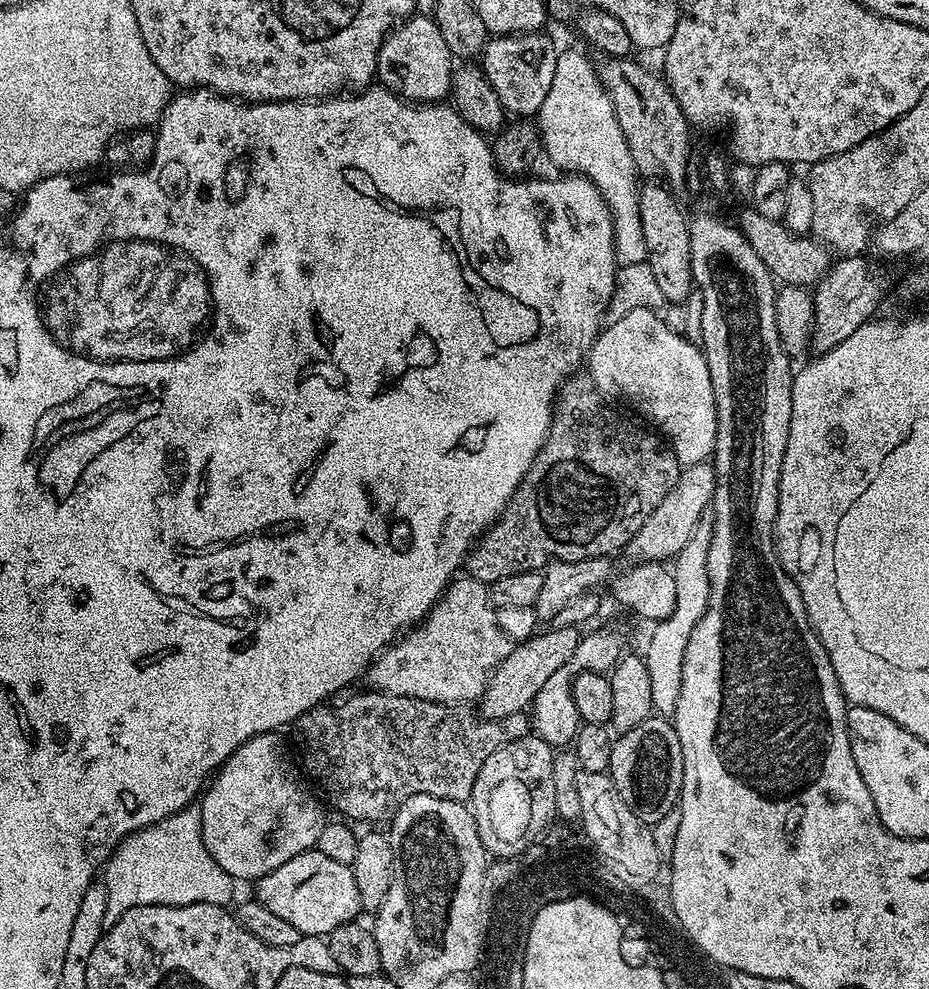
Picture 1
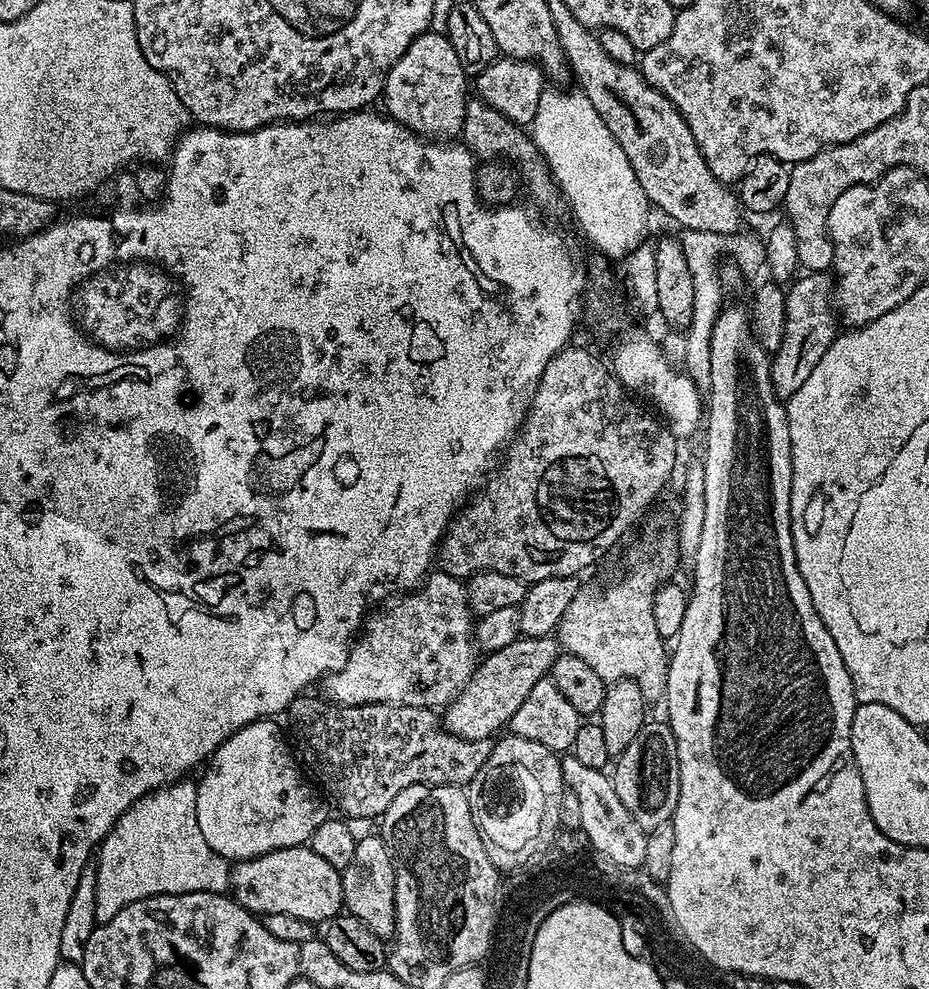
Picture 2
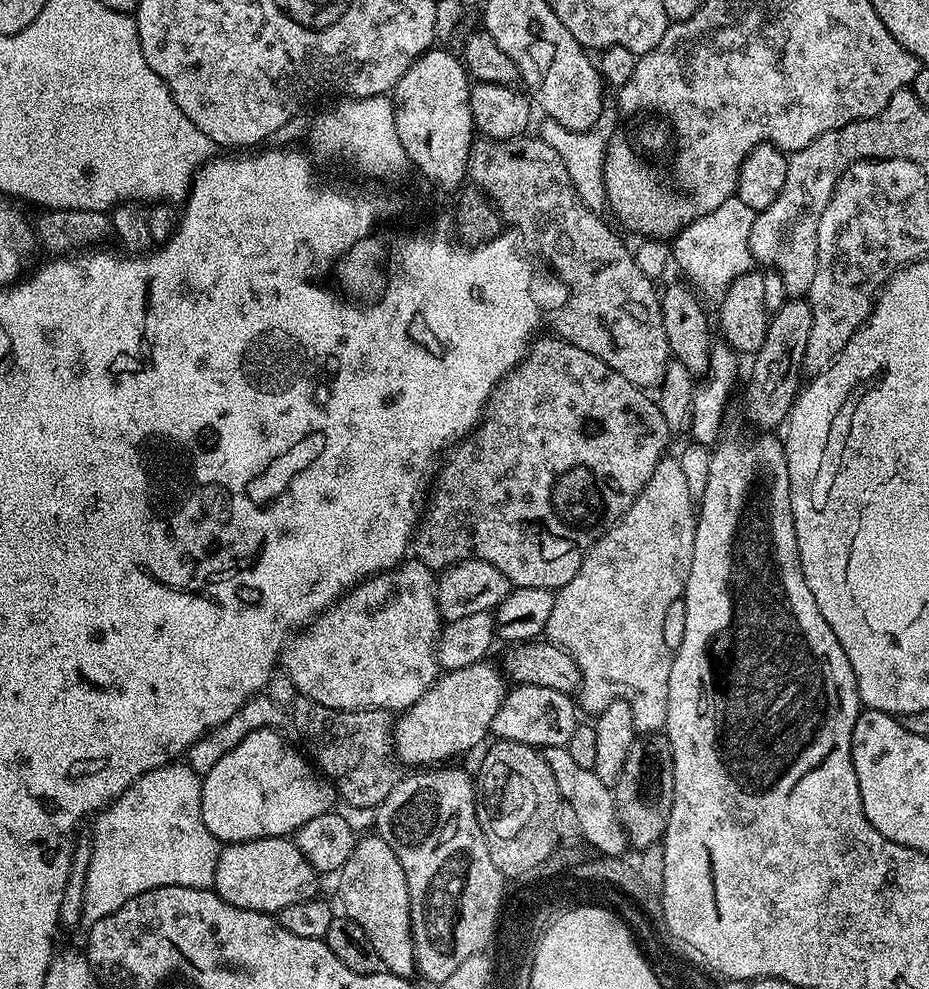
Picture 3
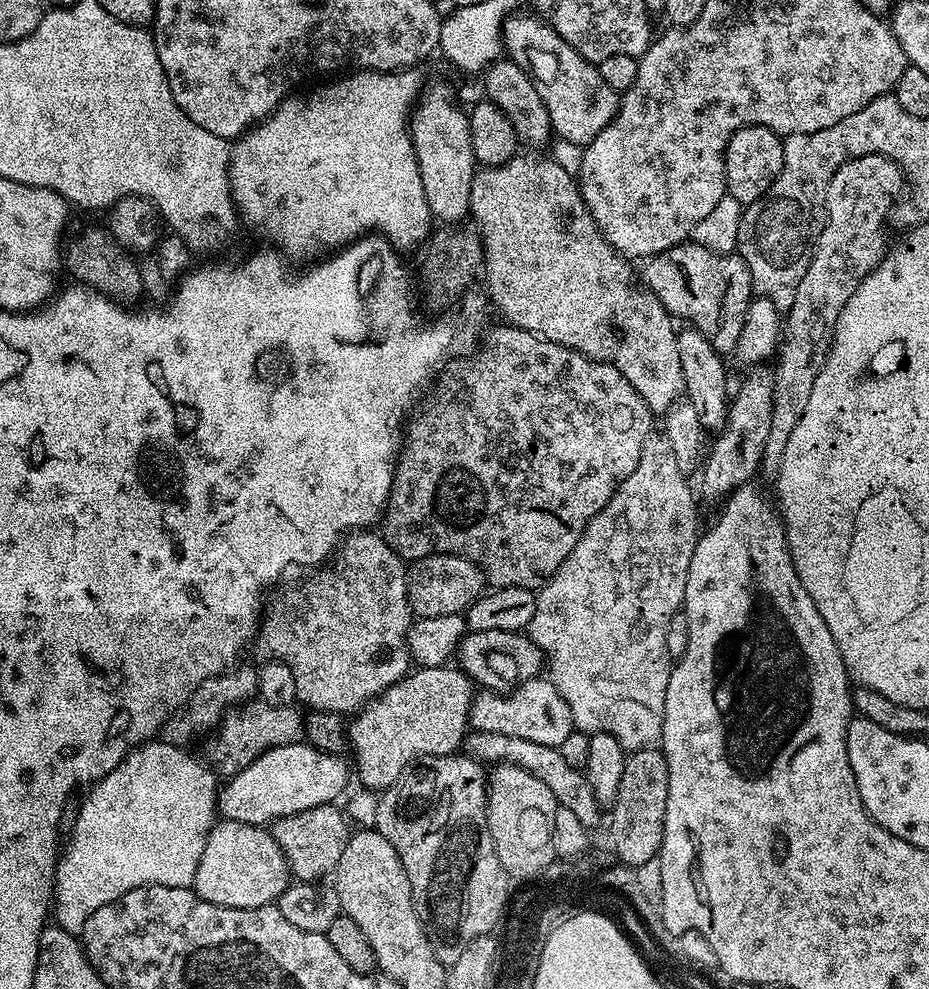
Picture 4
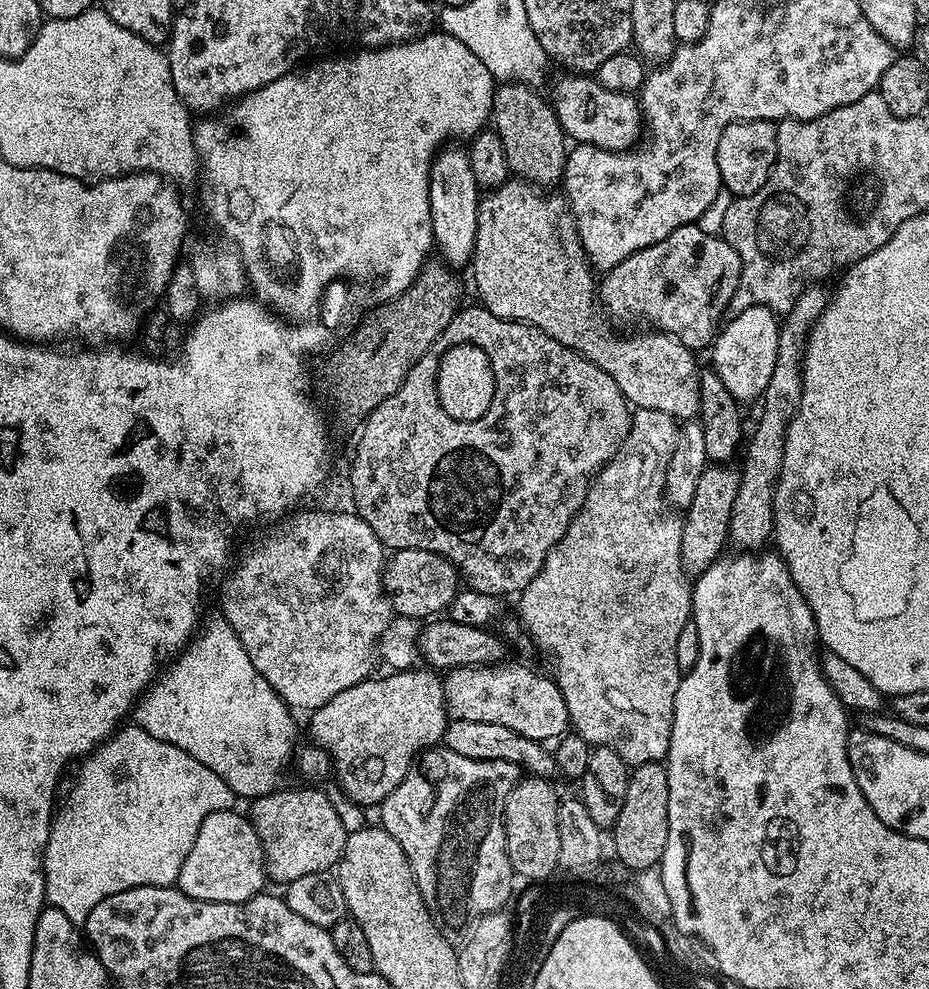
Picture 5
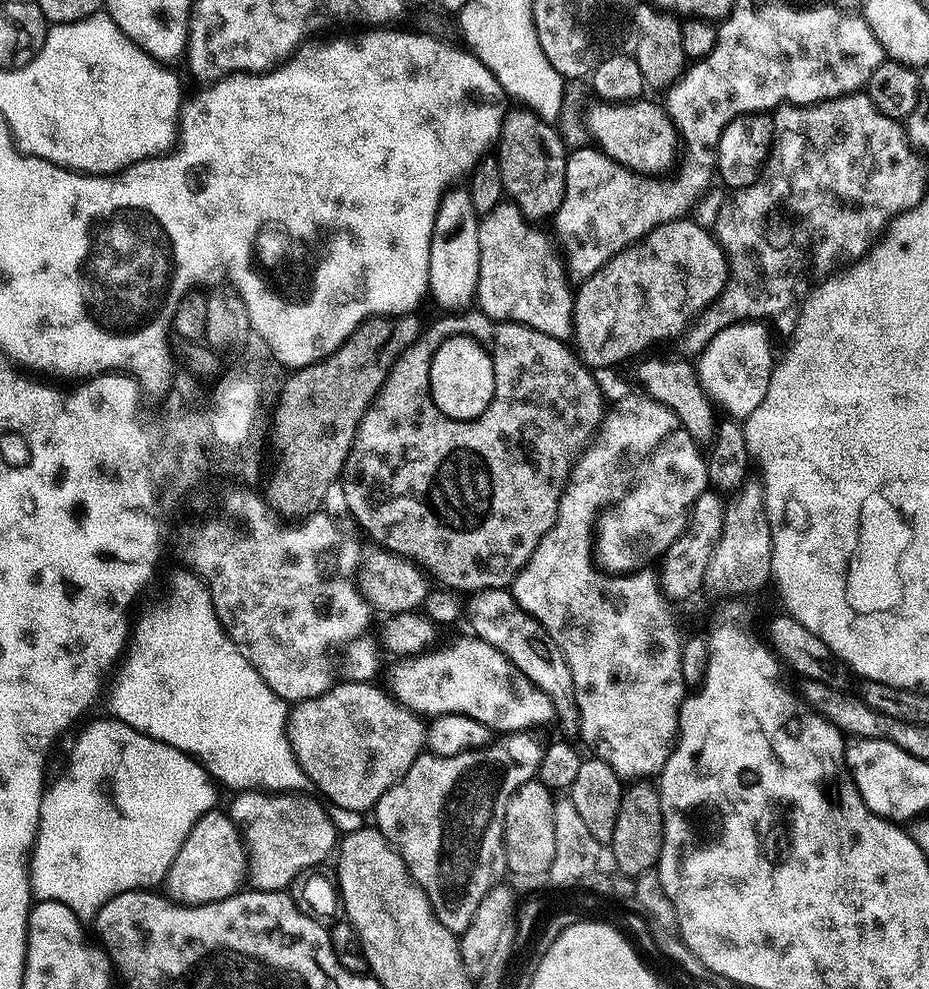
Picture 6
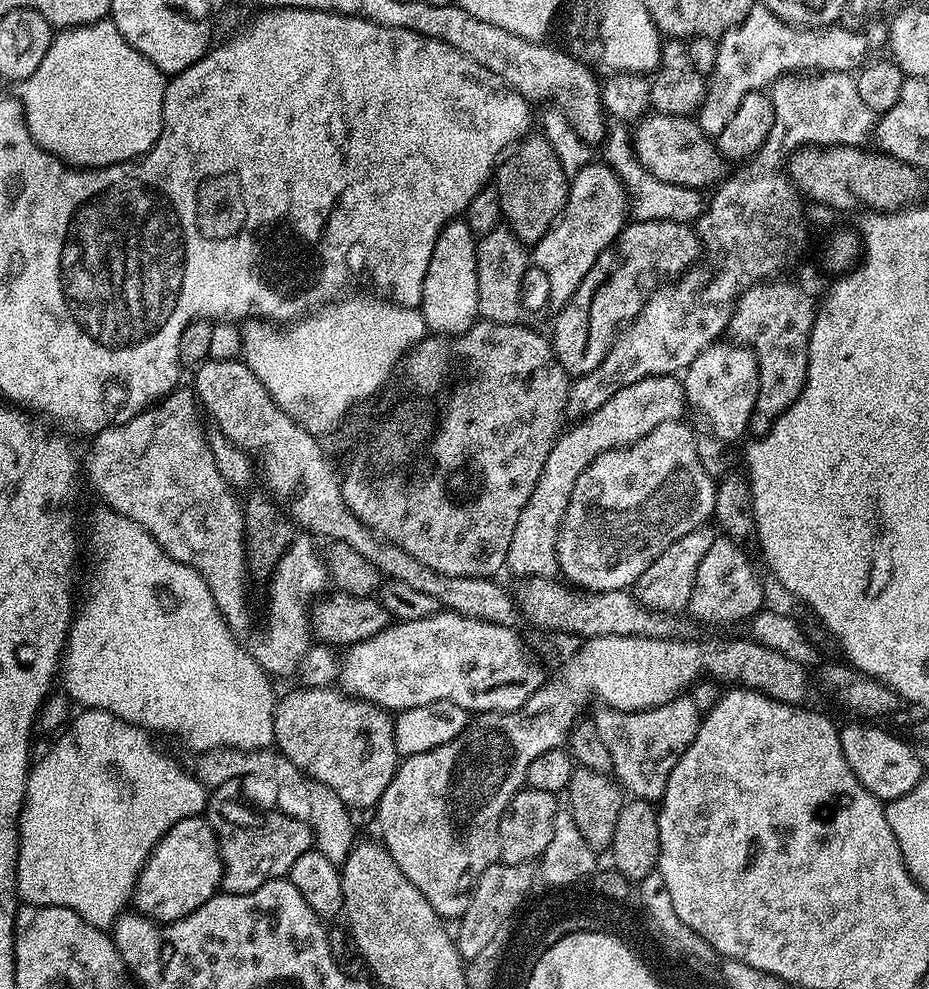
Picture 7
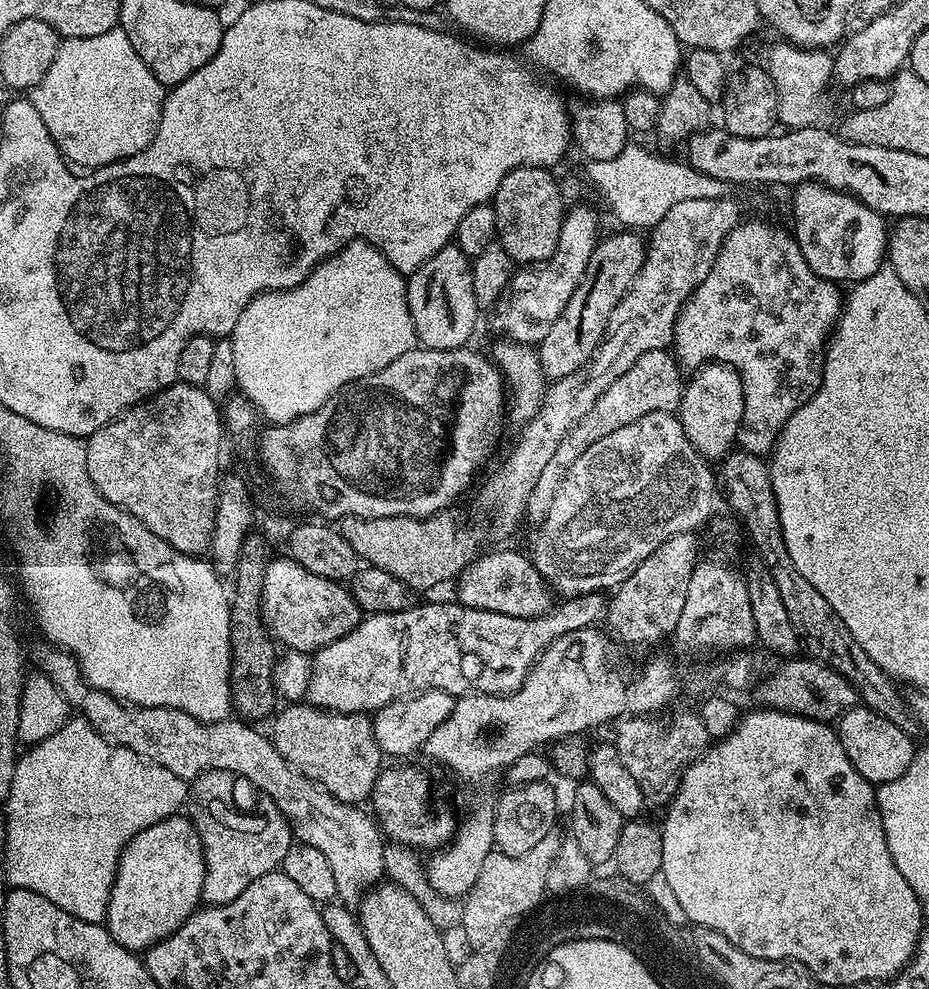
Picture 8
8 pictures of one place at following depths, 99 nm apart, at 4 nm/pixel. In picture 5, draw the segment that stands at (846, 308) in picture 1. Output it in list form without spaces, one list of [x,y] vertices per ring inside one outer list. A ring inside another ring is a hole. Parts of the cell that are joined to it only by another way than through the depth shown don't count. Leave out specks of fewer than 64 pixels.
[[[712,464],[705,467],[702,478],[698,478],[698,487],[694,498],[688,504],[682,519],[682,566],[689,577],[695,578],[707,570],[725,551],[724,543],[729,543],[728,527],[730,514],[734,510],[734,498],[738,498],[740,473],[728,464]]]

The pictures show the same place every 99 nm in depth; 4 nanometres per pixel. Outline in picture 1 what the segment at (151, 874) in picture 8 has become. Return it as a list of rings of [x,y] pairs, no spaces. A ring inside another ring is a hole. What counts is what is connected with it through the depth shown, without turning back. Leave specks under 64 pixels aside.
[[[303,852],[290,862],[282,862],[278,870],[270,870],[261,880],[255,881],[254,898],[266,910],[278,914],[290,926],[300,931],[301,937],[327,937],[338,926],[355,921],[361,915],[360,899],[358,898],[358,882],[354,882],[351,867],[342,862],[334,862],[326,858],[326,854]]]

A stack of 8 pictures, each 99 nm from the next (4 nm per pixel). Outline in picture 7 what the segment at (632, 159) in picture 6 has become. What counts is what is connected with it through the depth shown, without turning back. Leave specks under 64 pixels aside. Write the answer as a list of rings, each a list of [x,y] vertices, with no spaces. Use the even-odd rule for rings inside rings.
[[[653,111],[635,125],[631,140],[638,162],[654,178],[661,179],[664,183],[704,190],[707,189],[707,184],[719,185],[729,175],[729,161],[725,160],[723,154],[716,149],[715,139],[709,138],[692,116],[671,116],[665,112]]]

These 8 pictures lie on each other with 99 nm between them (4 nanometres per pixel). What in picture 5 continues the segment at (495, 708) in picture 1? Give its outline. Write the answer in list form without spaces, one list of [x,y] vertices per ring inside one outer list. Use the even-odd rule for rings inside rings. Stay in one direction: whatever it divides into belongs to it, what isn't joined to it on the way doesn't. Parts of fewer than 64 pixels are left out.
[[[392,670],[387,673],[389,676],[378,677],[379,675],[377,675],[375,678],[363,680],[354,686],[350,686],[350,690],[342,690],[338,694],[334,694],[334,698],[330,698],[330,702],[326,702],[322,706],[311,709],[309,716],[312,717],[308,720],[308,732],[312,735],[311,743],[315,745],[315,747],[321,748],[328,756],[331,771],[334,773],[334,776],[336,772],[336,780],[340,783],[341,790],[344,791],[354,803],[360,804],[359,806],[383,804],[384,799],[394,790],[394,786],[398,786],[398,782],[402,782],[402,778],[406,778],[408,768],[411,766],[413,760],[415,760],[421,752],[429,748],[437,747],[444,739],[444,732],[448,729],[450,723],[448,710],[444,703],[444,681],[435,671],[416,671],[417,670],[397,672]]]

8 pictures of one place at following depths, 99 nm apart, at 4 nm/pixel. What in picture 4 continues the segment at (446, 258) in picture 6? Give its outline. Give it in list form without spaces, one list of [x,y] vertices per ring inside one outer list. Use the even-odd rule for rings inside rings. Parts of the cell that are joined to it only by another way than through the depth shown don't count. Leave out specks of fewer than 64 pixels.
[[[432,84],[423,89],[410,117],[412,145],[422,174],[424,201],[440,222],[460,222],[470,212],[470,186],[478,165],[474,146],[470,146],[468,112],[456,105],[456,96],[448,84]]]

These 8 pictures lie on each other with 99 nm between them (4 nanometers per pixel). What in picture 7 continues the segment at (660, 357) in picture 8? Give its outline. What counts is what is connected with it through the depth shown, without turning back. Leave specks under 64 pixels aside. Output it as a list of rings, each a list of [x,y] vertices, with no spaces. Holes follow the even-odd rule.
[[[675,375],[651,376],[642,378],[642,382],[634,382],[634,386],[618,390],[618,394],[610,398],[610,402],[605,402],[589,416],[573,423],[576,425],[569,432],[567,429],[550,450],[546,466],[534,486],[534,494],[530,494],[530,502],[526,502],[518,518],[518,526],[515,527],[508,551],[507,571],[512,571],[521,578],[555,573],[558,568],[556,534],[564,522],[566,506],[572,497],[574,486],[585,468],[594,462],[596,456],[641,440],[646,434],[650,434],[650,430],[654,430],[654,426],[680,420],[683,412],[686,412],[683,383]]]

